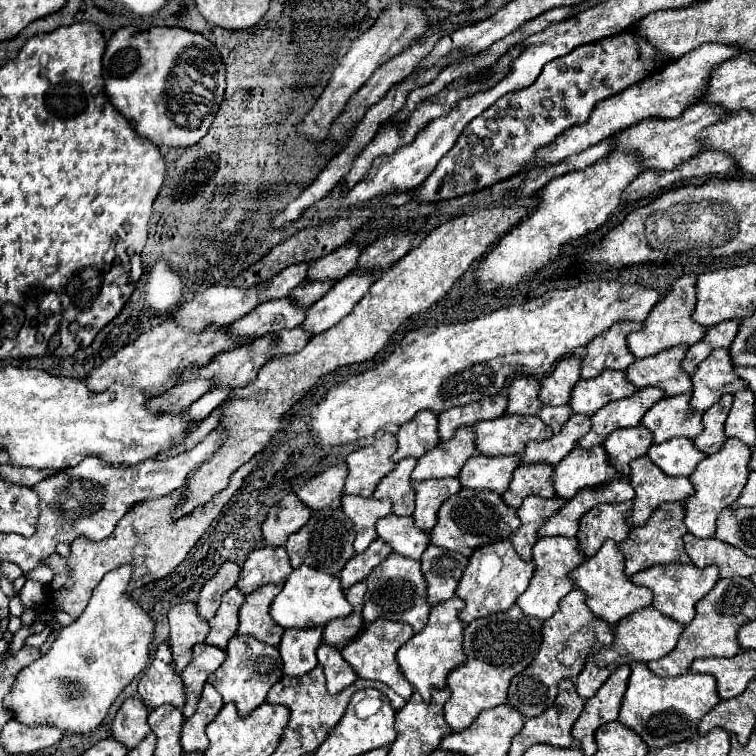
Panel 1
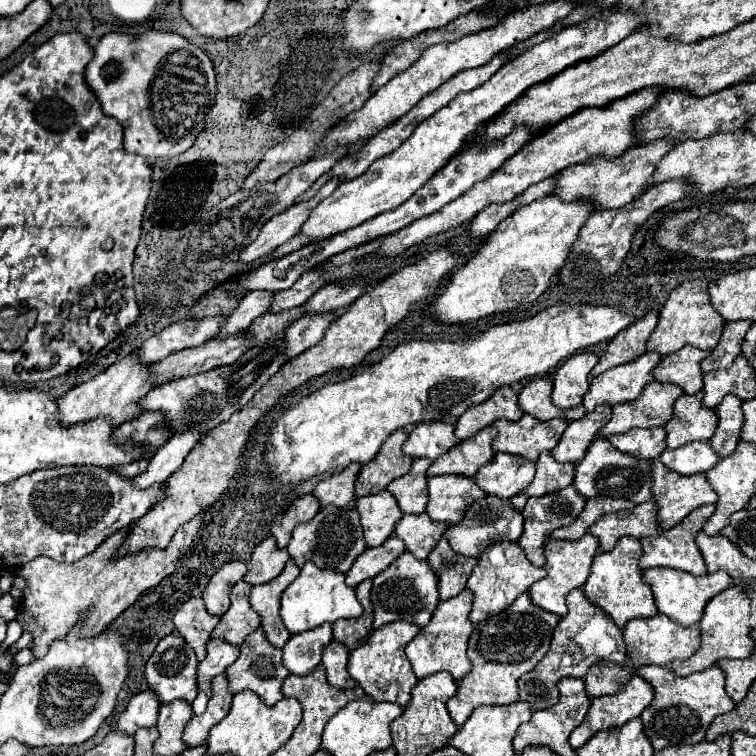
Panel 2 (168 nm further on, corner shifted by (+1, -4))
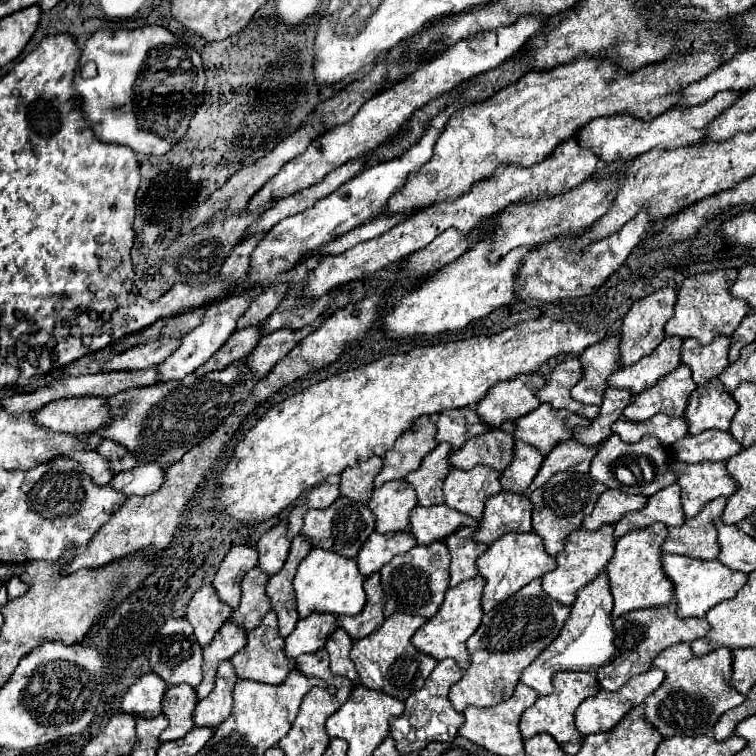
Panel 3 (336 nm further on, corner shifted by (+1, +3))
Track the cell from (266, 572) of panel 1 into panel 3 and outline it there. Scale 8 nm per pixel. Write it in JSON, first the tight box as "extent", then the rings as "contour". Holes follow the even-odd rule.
{"extent":[257,521,291,575],"contour":[[[281,521],[279,525],[271,527],[257,543],[259,567],[269,575],[275,575],[285,565],[285,559],[289,555],[291,541],[287,539],[285,533],[287,533],[287,521]]]}

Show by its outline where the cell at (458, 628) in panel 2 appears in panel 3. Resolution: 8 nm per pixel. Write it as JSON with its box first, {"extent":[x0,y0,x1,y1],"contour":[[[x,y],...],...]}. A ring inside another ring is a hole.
{"extent":[413,577,485,669],"contour":[[[475,577],[469,581],[463,581],[457,587],[447,589],[445,593],[445,601],[441,605],[441,609],[437,611],[435,617],[431,617],[421,629],[417,629],[417,633],[413,635],[413,645],[417,645],[419,651],[431,655],[433,659],[441,661],[441,659],[455,659],[457,665],[461,669],[469,667],[469,653],[465,647],[465,641],[473,635],[473,631],[479,627],[483,611],[481,611],[481,595],[483,595],[483,587],[485,587],[485,579],[483,577]]]}

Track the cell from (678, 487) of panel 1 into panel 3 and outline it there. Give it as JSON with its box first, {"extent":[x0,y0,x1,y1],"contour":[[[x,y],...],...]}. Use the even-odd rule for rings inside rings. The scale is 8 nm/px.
{"extent":[671,461,737,517],"contour":[[[673,461],[671,469],[679,477],[677,483],[681,485],[681,503],[685,517],[695,517],[707,501],[719,495],[731,497],[731,493],[737,491],[737,483],[729,477],[723,461]]]}

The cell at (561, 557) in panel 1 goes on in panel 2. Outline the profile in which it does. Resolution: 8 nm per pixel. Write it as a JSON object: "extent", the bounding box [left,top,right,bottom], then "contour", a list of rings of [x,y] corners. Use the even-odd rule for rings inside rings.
{"extent":[529,534,597,616],"contour":[[[585,534],[581,540],[575,540],[575,542],[571,542],[571,540],[549,540],[545,546],[547,576],[529,588],[529,598],[533,598],[533,604],[537,604],[539,608],[543,608],[551,614],[565,616],[567,614],[565,596],[569,594],[569,590],[579,588],[587,582],[591,560],[595,554],[597,554],[597,538],[593,538],[591,534]]]}

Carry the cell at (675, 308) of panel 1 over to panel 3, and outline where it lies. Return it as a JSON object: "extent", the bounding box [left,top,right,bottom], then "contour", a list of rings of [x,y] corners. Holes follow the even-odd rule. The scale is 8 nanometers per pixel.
{"extent":[665,269,751,345],"contour":[[[719,269],[713,273],[701,273],[701,275],[685,279],[677,295],[675,315],[665,325],[665,333],[679,335],[683,339],[693,337],[703,345],[711,343],[717,335],[733,335],[737,325],[741,325],[743,317],[751,311],[749,303],[735,299],[731,295],[729,289],[733,279],[737,279],[737,269]]]}

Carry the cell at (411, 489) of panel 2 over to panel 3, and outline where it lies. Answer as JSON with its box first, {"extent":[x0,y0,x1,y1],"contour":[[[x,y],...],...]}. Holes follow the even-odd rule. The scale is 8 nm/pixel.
{"extent":[405,443,453,507],"contour":[[[439,443],[437,449],[423,459],[421,469],[417,469],[417,471],[413,471],[405,477],[407,483],[417,491],[419,505],[431,507],[431,505],[441,505],[443,503],[445,497],[441,493],[441,485],[443,485],[445,475],[453,467],[449,463],[451,453],[453,453],[451,445]]]}

